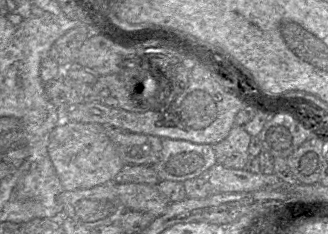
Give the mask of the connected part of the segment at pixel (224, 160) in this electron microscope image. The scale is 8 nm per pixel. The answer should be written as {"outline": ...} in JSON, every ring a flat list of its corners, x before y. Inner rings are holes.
{"outline":[[235,124,225,139,213,146,217,163,228,168,244,168,250,140,251,135,244,127]]}

